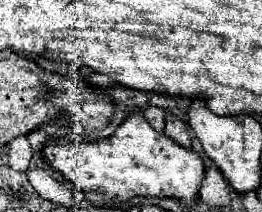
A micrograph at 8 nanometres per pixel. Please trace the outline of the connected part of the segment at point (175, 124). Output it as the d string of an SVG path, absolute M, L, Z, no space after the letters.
M167 114L165 116L165 136L169 136L171 140L175 140L177 144L181 144L183 148L191 148L191 138L187 134L187 126L181 118Z

